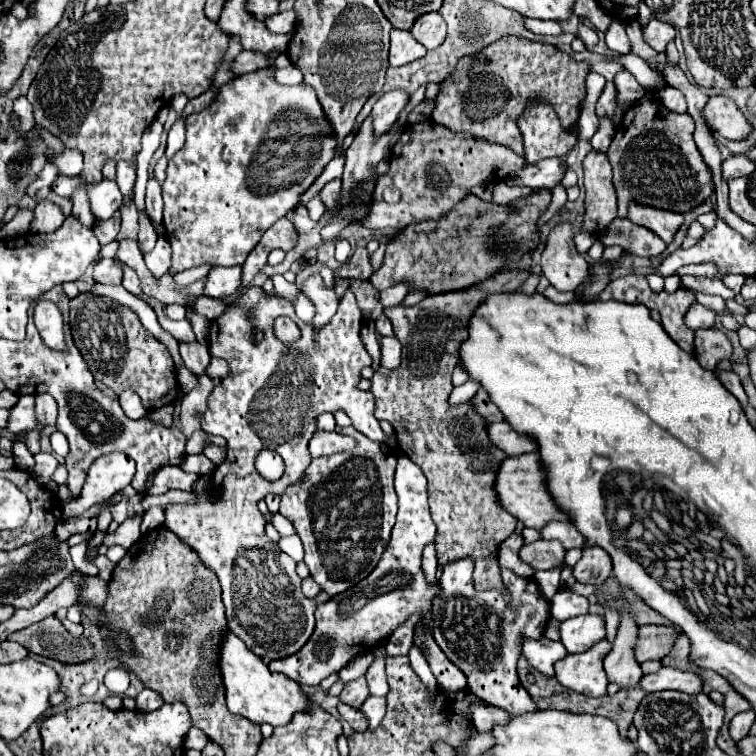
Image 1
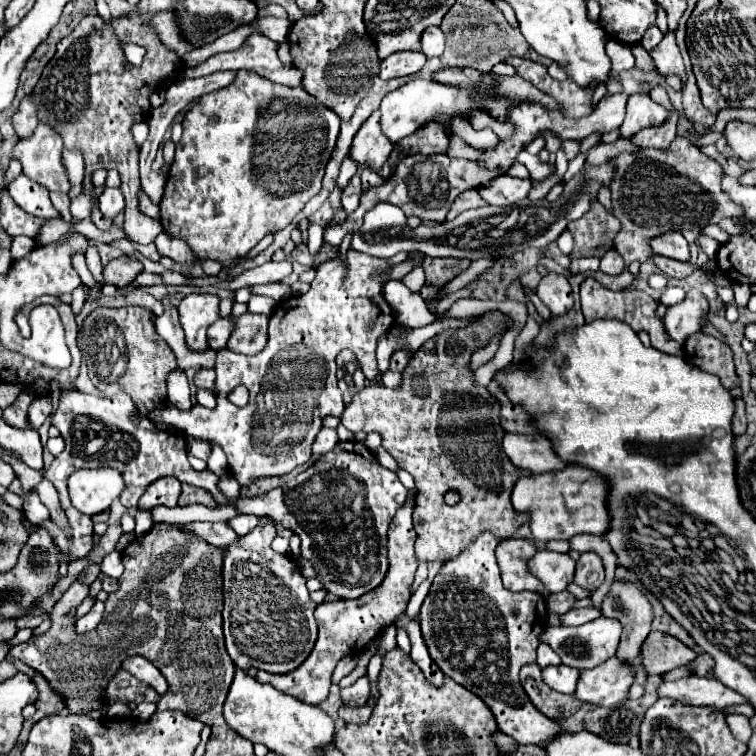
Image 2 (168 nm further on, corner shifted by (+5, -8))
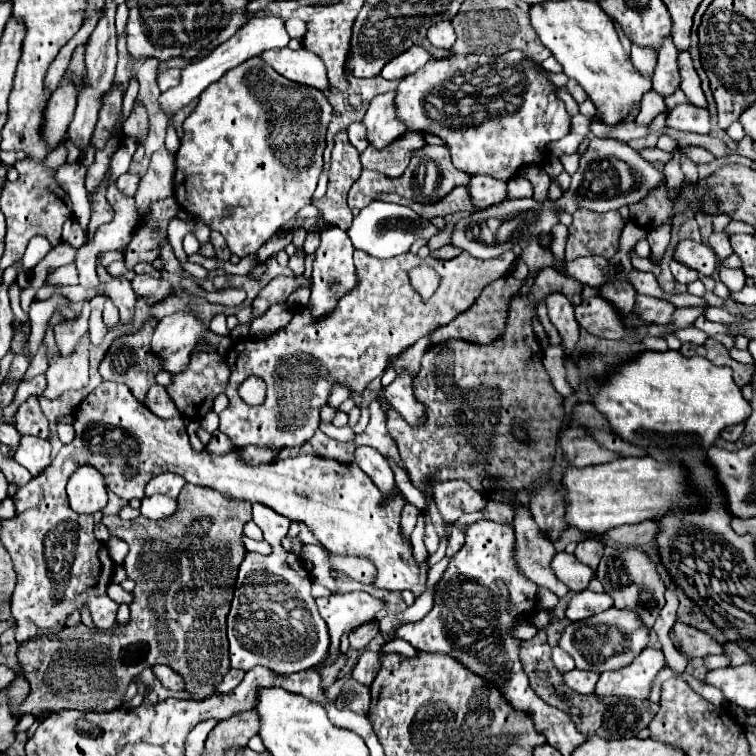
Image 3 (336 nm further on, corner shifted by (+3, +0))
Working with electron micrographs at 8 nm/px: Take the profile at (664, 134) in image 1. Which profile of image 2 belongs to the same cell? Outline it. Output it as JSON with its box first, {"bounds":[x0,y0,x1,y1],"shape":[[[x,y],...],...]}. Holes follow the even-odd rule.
{"bounds":[538,136,742,344],"shape":[[[676,136],[672,144],[664,150],[658,148],[642,148],[636,154],[622,152],[614,158],[616,174],[614,180],[610,180],[612,190],[612,206],[614,216],[622,222],[622,228],[618,236],[614,238],[614,248],[624,258],[624,272],[618,276],[610,276],[604,272],[584,272],[584,274],[572,274],[568,280],[572,284],[574,292],[574,308],[562,316],[552,316],[550,320],[540,324],[538,342],[548,344],[556,332],[564,332],[568,328],[576,328],[584,324],[580,300],[578,300],[578,288],[584,278],[592,276],[608,290],[622,290],[632,284],[634,276],[628,272],[628,266],[632,262],[646,262],[652,256],[652,248],[648,246],[648,240],[672,230],[702,230],[708,224],[716,224],[722,218],[734,218],[742,216],[742,208],[734,204],[720,188],[722,168],[718,162],[708,158],[700,148],[692,146],[686,136]]]}

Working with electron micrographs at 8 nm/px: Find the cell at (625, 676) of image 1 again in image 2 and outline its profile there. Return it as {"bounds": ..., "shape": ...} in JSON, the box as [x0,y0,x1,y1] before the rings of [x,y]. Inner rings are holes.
{"bounds":[602,582,654,664],"shape":[[[616,582],[612,584],[608,596],[602,604],[604,616],[618,620],[624,628],[622,640],[618,644],[618,660],[626,660],[626,664],[634,664],[640,654],[640,646],[650,632],[650,622],[654,618],[652,606],[646,600],[644,592],[634,584]]]}

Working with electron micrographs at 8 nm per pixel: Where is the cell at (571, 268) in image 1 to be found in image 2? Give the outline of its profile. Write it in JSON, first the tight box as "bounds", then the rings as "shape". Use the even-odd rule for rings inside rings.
{"bounds":[536,272,574,314],"shape":[[[548,272],[540,280],[536,294],[542,298],[542,302],[550,308],[552,314],[566,314],[574,304],[572,288],[570,288],[570,282],[564,274]]]}

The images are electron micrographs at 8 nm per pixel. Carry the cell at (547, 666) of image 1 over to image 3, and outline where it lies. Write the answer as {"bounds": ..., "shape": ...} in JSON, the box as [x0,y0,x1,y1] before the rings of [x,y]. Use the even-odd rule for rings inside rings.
{"bounds":[564,670,600,694],"shape":[[[570,670],[564,674],[564,684],[568,684],[572,690],[580,694],[594,694],[596,680],[600,674],[596,672],[584,672],[584,670]]]}

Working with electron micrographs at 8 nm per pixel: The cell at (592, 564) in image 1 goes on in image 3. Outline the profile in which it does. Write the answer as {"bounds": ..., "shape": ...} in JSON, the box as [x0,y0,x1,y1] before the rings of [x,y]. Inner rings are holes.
{"bounds":[574,538,604,570],"shape":[[[586,538],[586,540],[578,542],[578,546],[576,546],[576,550],[574,550],[574,556],[576,556],[580,562],[588,564],[590,568],[594,568],[594,570],[598,568],[598,562],[600,562],[602,554],[604,554],[604,546],[602,546],[600,540],[596,540],[596,538]]]}

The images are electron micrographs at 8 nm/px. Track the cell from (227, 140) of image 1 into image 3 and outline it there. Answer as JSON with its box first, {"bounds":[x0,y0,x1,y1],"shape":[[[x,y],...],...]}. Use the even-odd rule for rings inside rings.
{"bounds":[174,56,332,258],"shape":[[[254,56],[254,58],[238,64],[236,68],[228,70],[218,82],[214,82],[200,94],[198,108],[184,122],[184,138],[182,138],[180,150],[176,154],[178,168],[176,168],[176,176],[174,176],[174,192],[176,192],[178,206],[182,210],[186,210],[188,214],[204,220],[210,228],[216,228],[226,238],[226,244],[232,254],[236,254],[240,258],[254,254],[270,236],[274,236],[290,218],[294,218],[300,208],[310,204],[312,194],[318,184],[318,176],[322,172],[322,152],[326,146],[326,128],[328,128],[330,118],[332,118],[332,106],[328,104],[324,92],[310,88],[310,86],[300,86],[292,80],[286,80],[284,76],[274,72],[268,64],[264,64],[264,60],[260,60],[260,56]]]}

